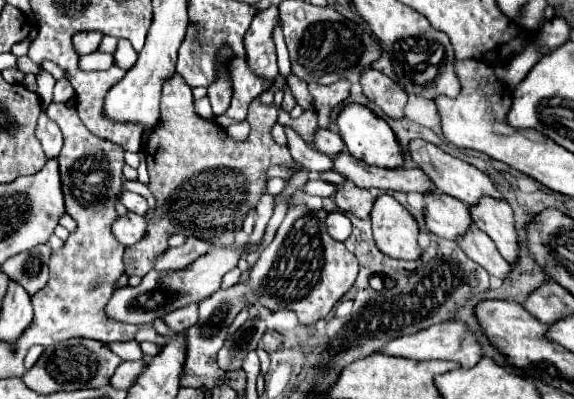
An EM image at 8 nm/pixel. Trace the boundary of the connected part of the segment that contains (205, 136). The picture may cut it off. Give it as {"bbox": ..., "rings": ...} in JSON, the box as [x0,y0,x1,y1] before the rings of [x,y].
{"bbox":[123,73,303,277],"rings":[[[175,73],[169,77],[169,81],[163,83],[161,93],[161,117],[159,125],[151,131],[147,143],[145,143],[145,159],[149,169],[149,191],[155,197],[155,207],[145,213],[147,221],[147,233],[145,237],[127,247],[123,261],[125,261],[125,273],[127,275],[139,275],[145,277],[145,273],[151,271],[151,259],[157,253],[163,253],[167,249],[169,235],[183,233],[183,235],[195,235],[199,239],[209,241],[211,247],[229,247],[235,241],[235,231],[241,229],[245,217],[249,211],[255,211],[255,187],[263,187],[267,181],[267,171],[271,165],[285,165],[295,167],[295,173],[299,173],[303,167],[291,157],[289,149],[285,145],[279,145],[271,137],[271,127],[277,121],[277,107],[275,105],[263,105],[257,99],[249,105],[247,121],[251,125],[251,135],[247,141],[237,143],[233,141],[223,127],[219,127],[215,121],[201,119],[193,109],[193,95],[191,87],[185,83],[185,79]]]}

